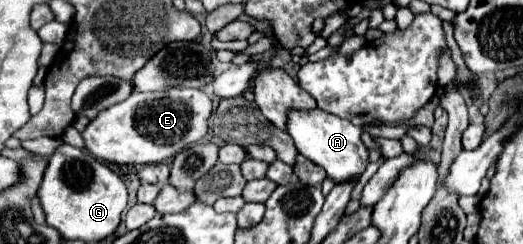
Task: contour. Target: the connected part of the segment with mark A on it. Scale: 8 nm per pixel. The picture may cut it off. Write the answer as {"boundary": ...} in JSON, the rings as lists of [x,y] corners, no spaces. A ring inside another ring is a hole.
{"boundary":[[[289,110],[287,114],[287,134],[293,138],[299,154],[321,166],[329,178],[335,182],[351,180],[365,172],[367,168],[367,146],[361,140],[361,128],[349,124],[325,110]]]}

